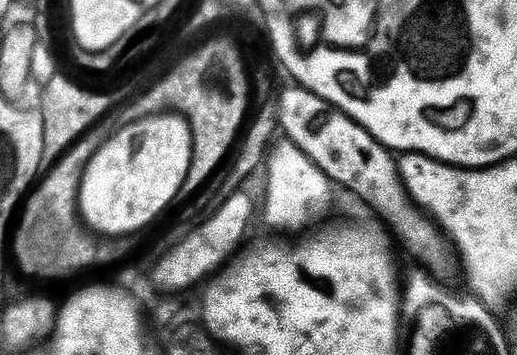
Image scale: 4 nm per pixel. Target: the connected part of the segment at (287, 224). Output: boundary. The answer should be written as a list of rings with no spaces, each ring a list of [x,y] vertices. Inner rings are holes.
[[[284,137],[278,138],[269,148],[263,174],[267,183],[263,196],[265,219],[283,231],[295,231],[319,218],[329,203],[329,194],[335,191],[334,184],[322,173],[319,165],[315,165],[299,145]]]

